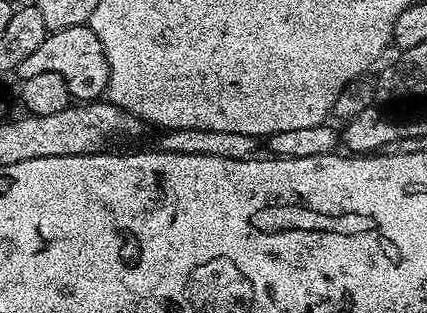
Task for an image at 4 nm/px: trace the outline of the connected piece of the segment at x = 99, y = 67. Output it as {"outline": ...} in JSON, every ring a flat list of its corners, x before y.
{"outline":[[90,25,73,26,63,30,52,30,47,33,44,44,36,48,19,64,16,71,19,79,37,76,39,72,56,72,64,76,64,84,68,84,71,99,85,104,101,99,110,83,108,56,104,56,104,44,100,44,100,36,92,32]]}

